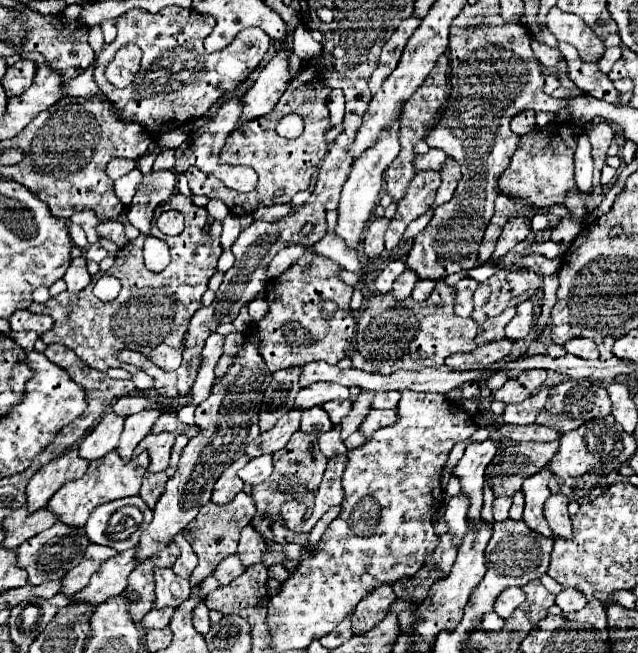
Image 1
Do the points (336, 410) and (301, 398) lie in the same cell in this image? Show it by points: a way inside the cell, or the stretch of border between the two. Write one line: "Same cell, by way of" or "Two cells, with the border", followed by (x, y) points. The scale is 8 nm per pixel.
Two cells, with the border (322, 406), (325, 405), (328, 401), (346, 400), (351, 398)

